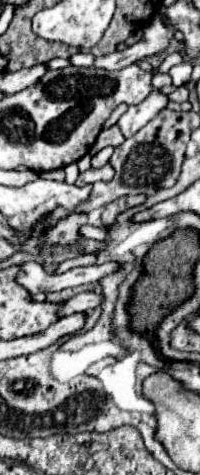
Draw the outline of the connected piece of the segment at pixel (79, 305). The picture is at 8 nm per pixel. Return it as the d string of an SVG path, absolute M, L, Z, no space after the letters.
M84 291L84 293L78 293L78 295L70 297L70 299L62 305L62 309L58 311L58 315L64 317L64 315L72 315L72 313L86 313L86 311L98 307L102 301L104 301L104 295L102 295L102 293Z

